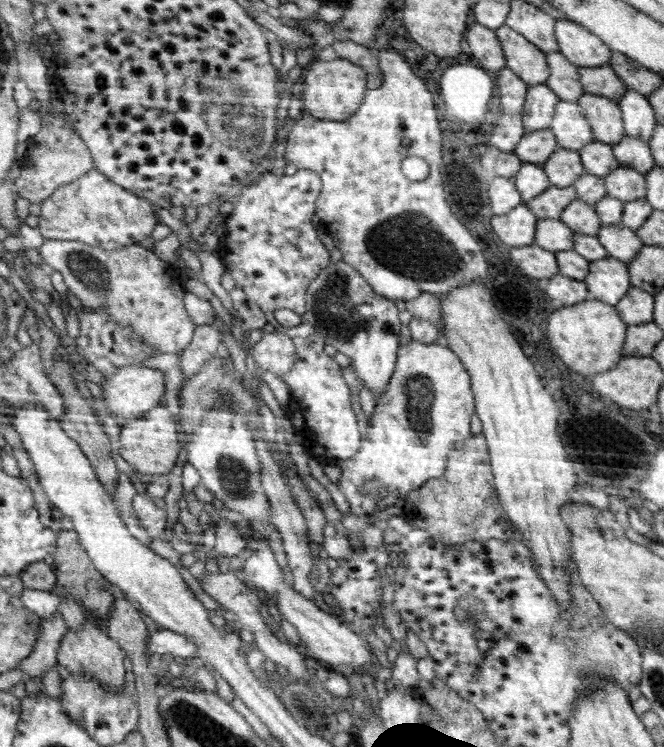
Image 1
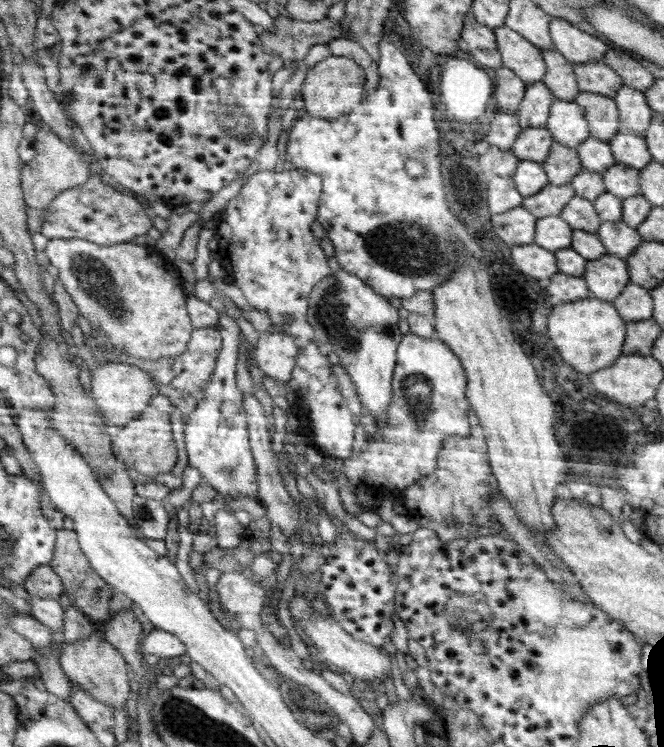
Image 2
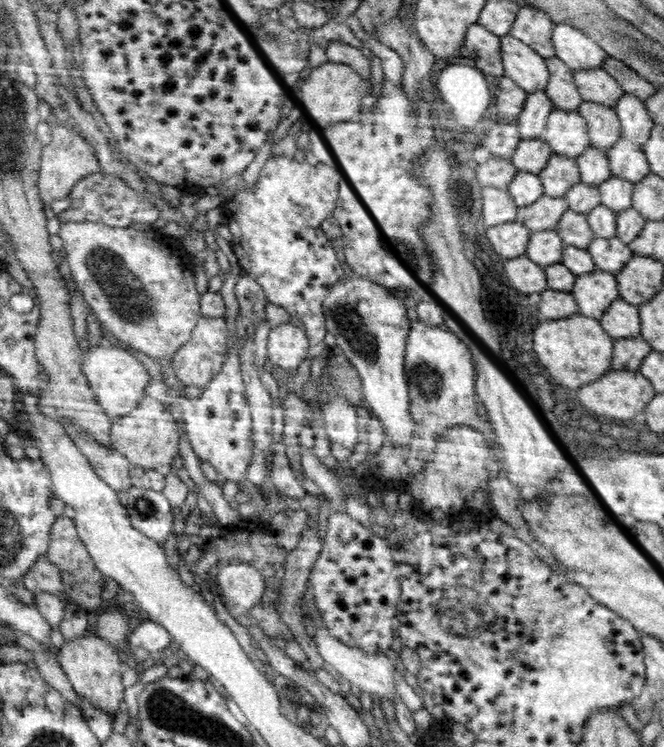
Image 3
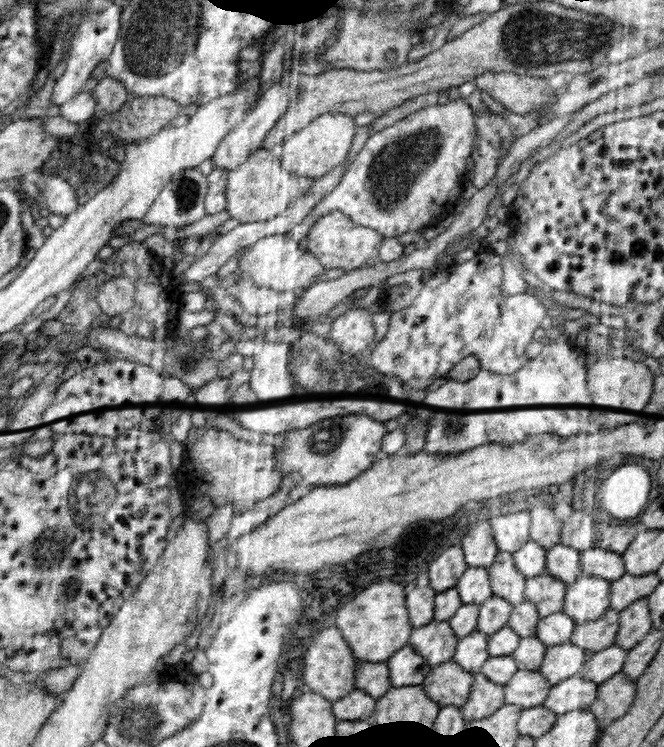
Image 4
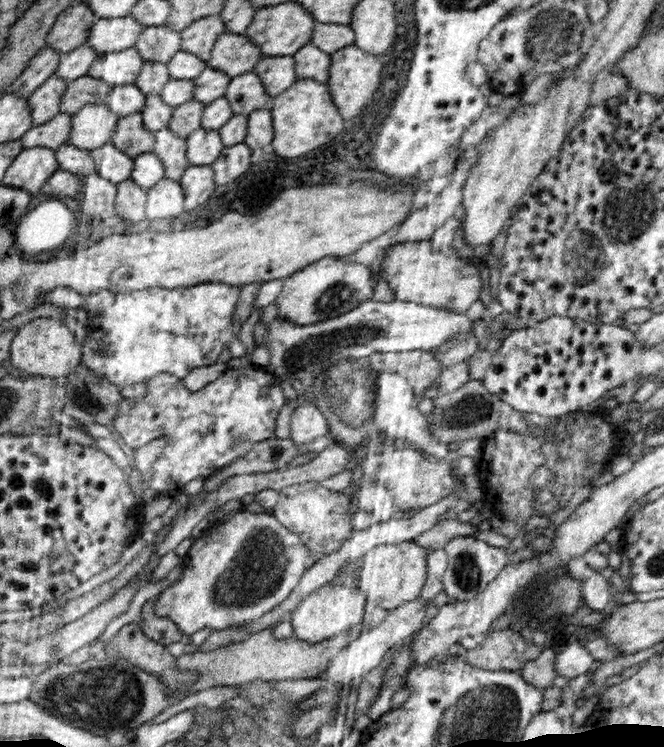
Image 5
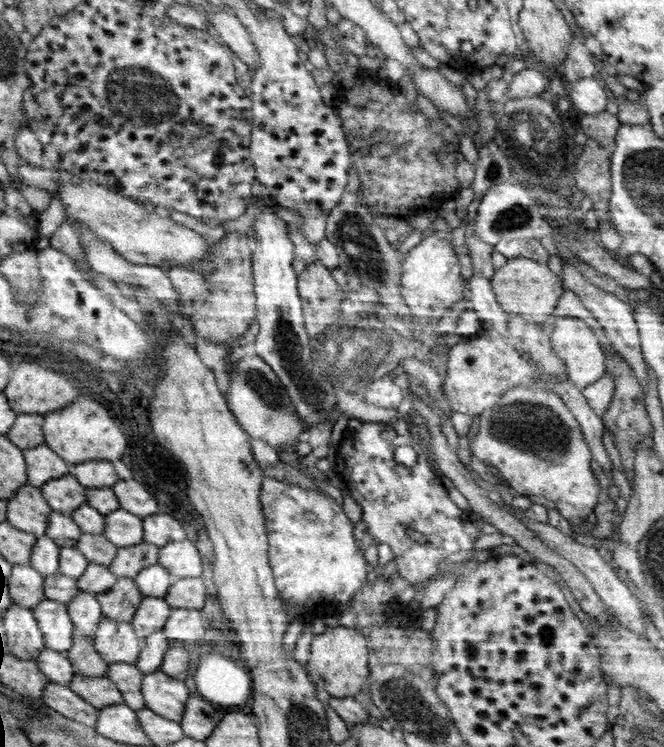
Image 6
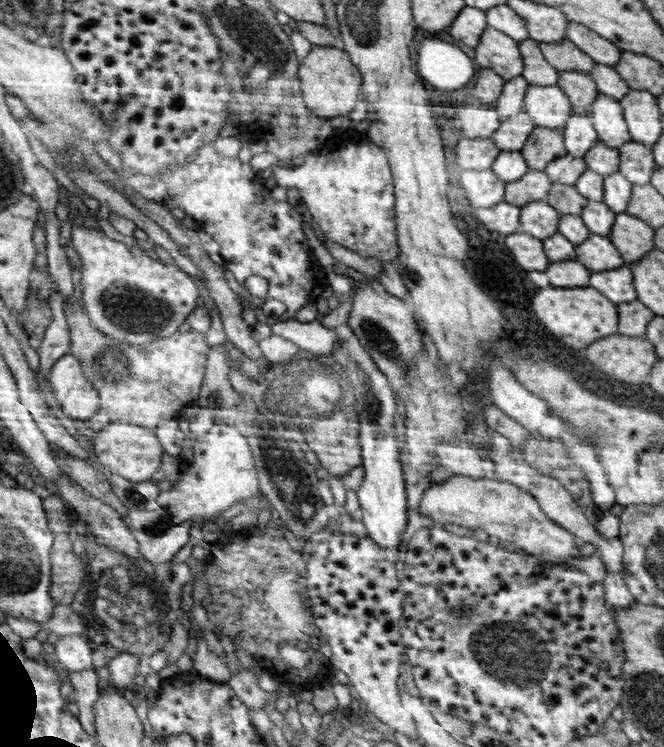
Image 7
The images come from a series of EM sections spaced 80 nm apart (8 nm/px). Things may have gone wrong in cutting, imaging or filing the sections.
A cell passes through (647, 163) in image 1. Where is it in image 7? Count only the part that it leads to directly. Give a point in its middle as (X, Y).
(607, 114)

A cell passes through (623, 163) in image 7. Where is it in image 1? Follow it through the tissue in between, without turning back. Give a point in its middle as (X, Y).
(661, 191)

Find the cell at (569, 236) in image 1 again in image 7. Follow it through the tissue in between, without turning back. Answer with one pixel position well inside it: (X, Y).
(539, 218)

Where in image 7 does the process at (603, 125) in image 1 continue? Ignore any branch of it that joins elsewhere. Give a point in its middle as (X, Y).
(580, 88)

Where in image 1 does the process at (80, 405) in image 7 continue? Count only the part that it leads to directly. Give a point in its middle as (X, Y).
(136, 390)

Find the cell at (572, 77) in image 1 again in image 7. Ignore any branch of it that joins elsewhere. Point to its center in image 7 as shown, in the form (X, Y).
(538, 71)

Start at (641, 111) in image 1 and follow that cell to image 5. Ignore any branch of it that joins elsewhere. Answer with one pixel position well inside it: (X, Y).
(73, 64)

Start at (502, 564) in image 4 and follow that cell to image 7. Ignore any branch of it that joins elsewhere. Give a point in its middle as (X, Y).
(536, 184)

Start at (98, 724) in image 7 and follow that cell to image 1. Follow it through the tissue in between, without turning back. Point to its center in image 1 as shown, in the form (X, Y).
(90, 652)

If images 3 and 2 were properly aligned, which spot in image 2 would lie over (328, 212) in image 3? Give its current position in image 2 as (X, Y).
(313, 220)

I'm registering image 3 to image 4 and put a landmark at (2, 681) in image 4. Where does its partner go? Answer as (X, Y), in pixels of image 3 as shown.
(652, 702)

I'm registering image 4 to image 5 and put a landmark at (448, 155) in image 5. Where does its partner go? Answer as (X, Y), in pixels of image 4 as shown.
(232, 594)

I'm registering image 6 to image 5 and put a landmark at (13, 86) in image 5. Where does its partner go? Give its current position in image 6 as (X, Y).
(81, 722)

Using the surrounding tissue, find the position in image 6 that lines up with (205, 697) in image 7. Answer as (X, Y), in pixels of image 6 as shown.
(455, 50)

